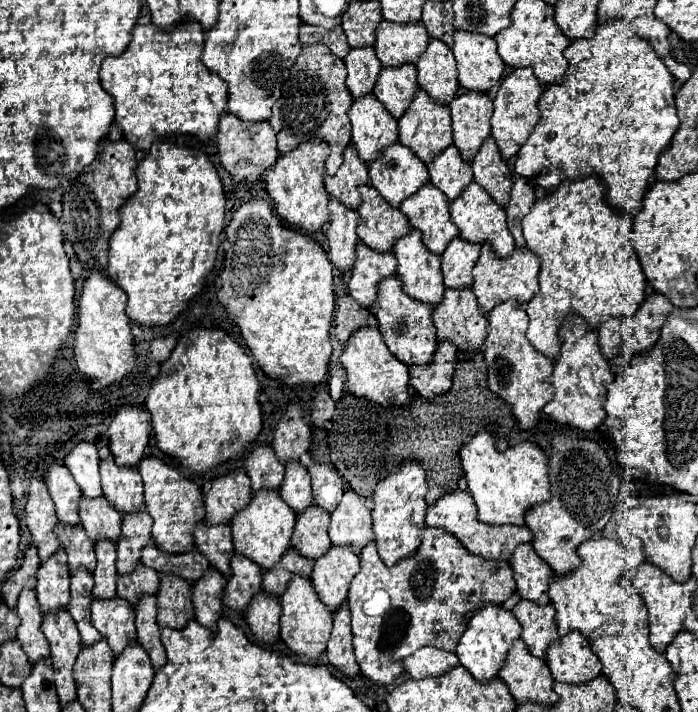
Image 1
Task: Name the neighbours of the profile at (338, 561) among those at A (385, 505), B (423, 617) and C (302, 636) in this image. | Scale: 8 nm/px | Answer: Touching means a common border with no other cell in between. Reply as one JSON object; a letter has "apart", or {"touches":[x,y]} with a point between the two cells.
{"A":"apart","B":{"touches":[353,577]},"C":{"touches":[319,598]}}

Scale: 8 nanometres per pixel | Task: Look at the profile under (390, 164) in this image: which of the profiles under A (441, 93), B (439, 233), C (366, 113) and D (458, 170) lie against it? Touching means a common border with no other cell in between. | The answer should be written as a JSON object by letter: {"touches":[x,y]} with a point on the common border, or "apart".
{"A":"apart","B":{"touches":[413,194]},"C":{"touches":[382,151]},"D":{"touches":[428,173]}}

